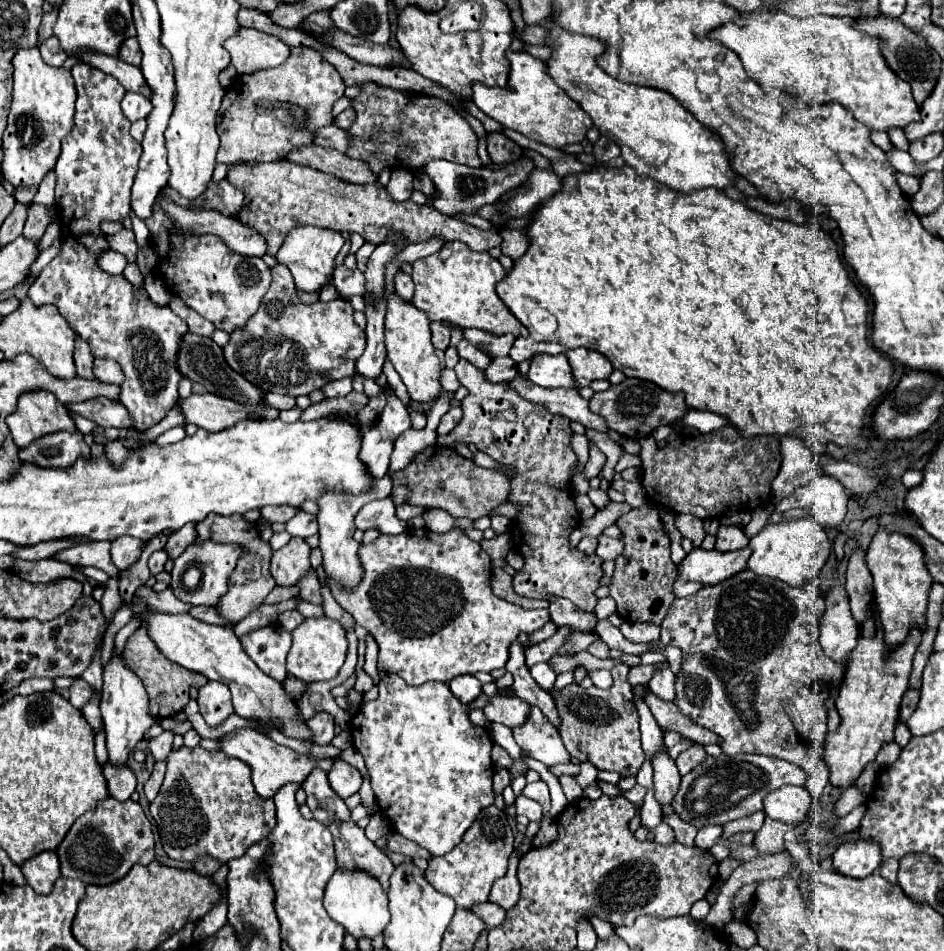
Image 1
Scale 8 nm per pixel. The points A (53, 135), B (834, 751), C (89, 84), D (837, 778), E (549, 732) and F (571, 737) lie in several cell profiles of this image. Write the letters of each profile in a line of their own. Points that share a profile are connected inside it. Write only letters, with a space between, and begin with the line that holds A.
A
B D
C
E
F

